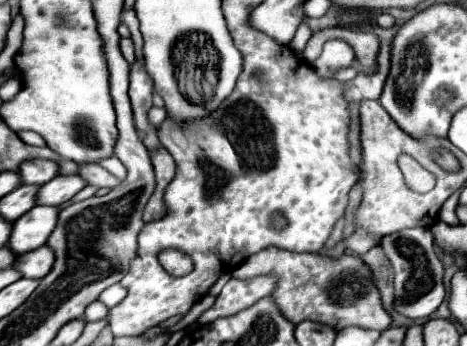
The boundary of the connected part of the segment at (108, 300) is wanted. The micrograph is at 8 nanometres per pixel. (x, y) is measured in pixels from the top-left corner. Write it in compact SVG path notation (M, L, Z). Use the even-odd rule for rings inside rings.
M114 284L114 286L110 286L108 290L104 290L98 300L104 302L108 308L114 308L114 306L120 304L124 298L126 298L126 288L120 286L120 284Z

